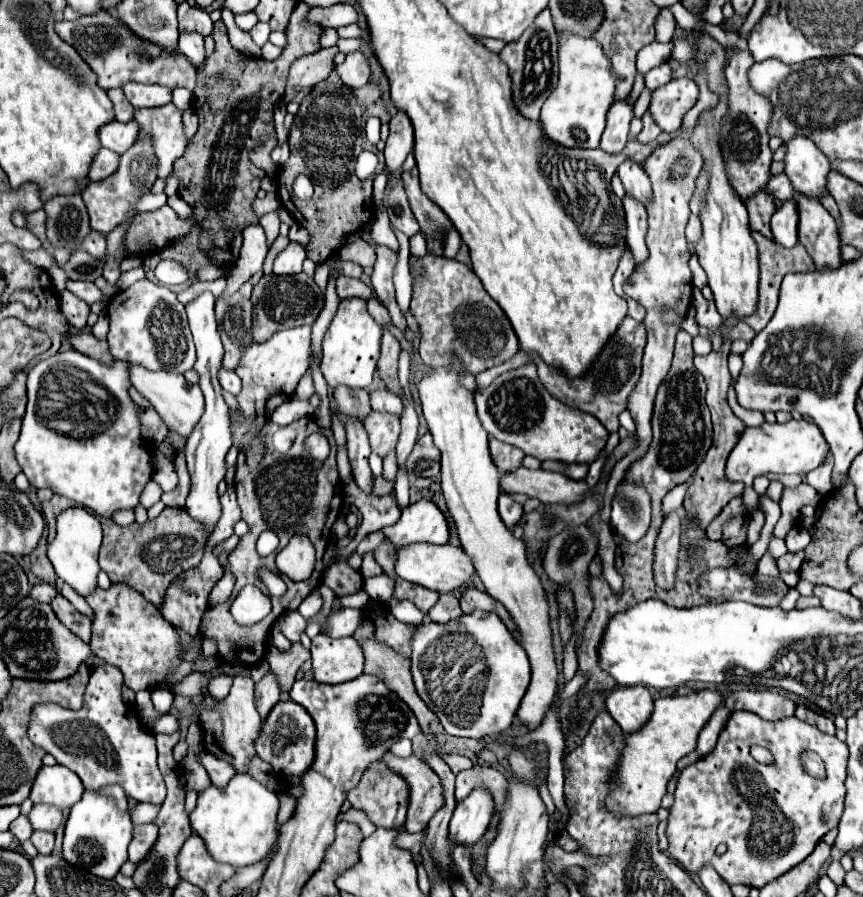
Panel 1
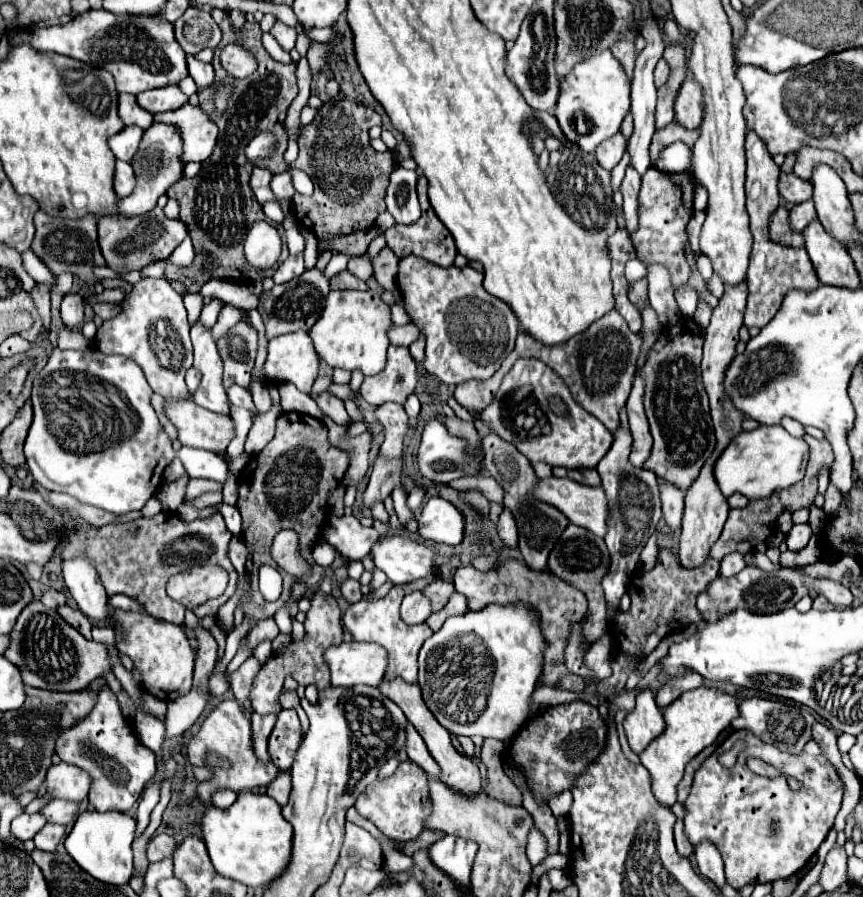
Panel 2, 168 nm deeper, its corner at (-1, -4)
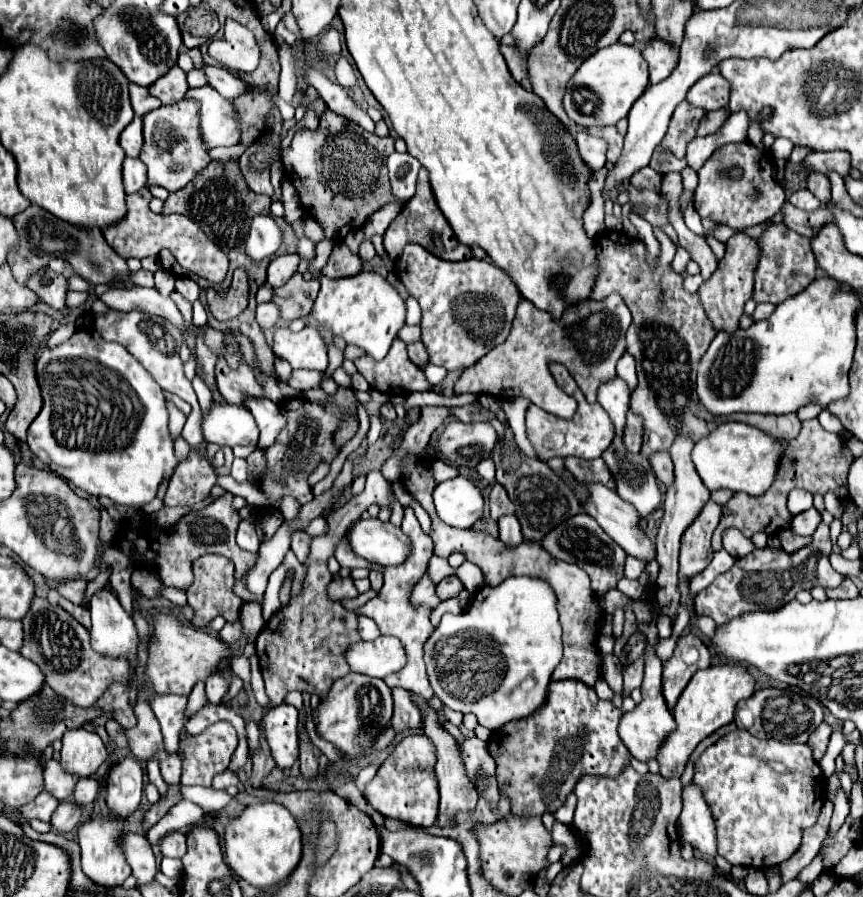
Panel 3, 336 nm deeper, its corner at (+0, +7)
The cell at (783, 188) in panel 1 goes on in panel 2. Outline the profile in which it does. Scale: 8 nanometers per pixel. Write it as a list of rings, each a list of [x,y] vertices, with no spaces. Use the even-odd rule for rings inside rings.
[[[780,172],[780,184],[778,192],[786,202],[800,204],[804,200],[812,198],[812,184],[806,180],[800,180],[796,174],[784,174]]]

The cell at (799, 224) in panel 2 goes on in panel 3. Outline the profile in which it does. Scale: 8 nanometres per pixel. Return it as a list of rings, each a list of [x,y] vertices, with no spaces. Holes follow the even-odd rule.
[[[807,189],[793,191],[791,197],[789,197],[789,201],[791,201],[795,207],[805,209],[805,211],[815,211],[815,209],[819,209],[819,205],[821,205],[821,201],[819,201],[813,193],[809,193]]]

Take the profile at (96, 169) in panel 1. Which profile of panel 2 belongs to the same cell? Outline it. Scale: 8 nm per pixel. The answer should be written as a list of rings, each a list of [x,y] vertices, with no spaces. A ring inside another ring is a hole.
[[[116,160],[116,174],[114,174],[114,188],[116,188],[116,194],[118,194],[120,198],[130,196],[134,186],[136,186],[136,176],[134,176],[132,166],[130,166],[128,162]]]

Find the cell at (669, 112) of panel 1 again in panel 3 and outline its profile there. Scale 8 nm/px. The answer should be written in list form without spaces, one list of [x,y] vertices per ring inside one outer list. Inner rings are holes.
[[[713,71],[689,89],[687,101],[705,111],[721,109],[729,103],[729,83],[717,71]]]

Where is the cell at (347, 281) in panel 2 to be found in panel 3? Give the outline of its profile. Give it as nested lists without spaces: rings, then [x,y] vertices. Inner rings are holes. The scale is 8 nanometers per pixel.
[[[337,243],[331,251],[327,265],[323,267],[323,275],[331,279],[351,277],[351,275],[357,275],[361,269],[363,269],[361,259],[355,253],[351,253],[351,249],[345,243]]]

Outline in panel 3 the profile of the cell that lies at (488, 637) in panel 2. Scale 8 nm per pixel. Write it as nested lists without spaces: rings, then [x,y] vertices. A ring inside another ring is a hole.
[[[509,577],[497,587],[483,587],[481,595],[479,591],[473,595],[471,607],[465,613],[443,615],[423,649],[427,677],[441,703],[463,715],[473,713],[479,725],[495,731],[507,721],[527,717],[543,705],[551,673],[563,655],[555,593],[551,593],[551,587],[545,581],[531,577]]]

